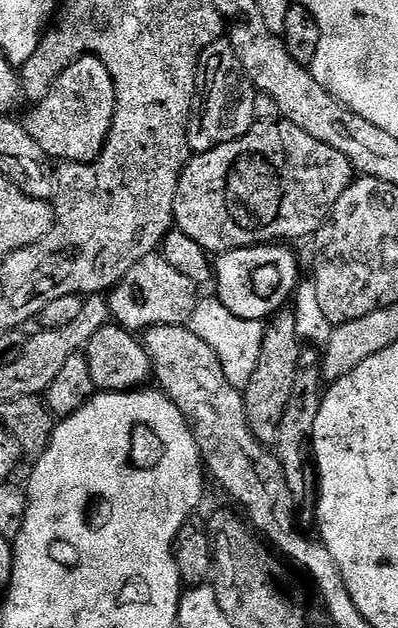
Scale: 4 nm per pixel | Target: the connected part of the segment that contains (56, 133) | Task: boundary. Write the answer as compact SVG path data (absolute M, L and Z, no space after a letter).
M82 56L80 60L74 60L63 73L53 82L44 100L38 101L35 108L25 119L25 127L29 138L45 150L45 154L51 157L52 161L68 160L68 165L82 166L96 160L103 152L107 144L107 135L111 129L111 123L115 117L115 83L105 66L95 56Z

